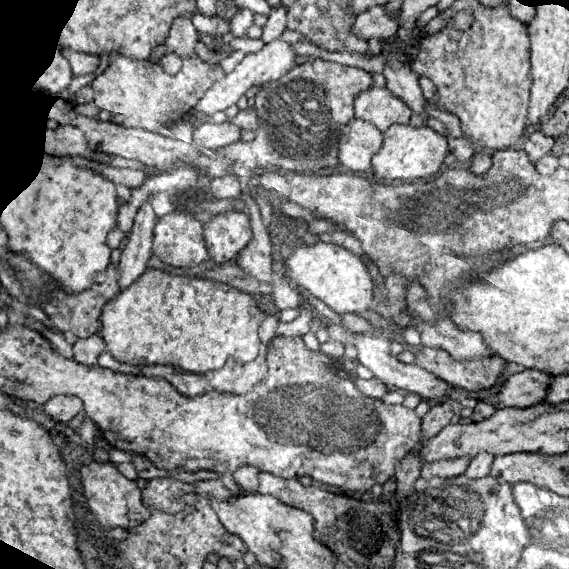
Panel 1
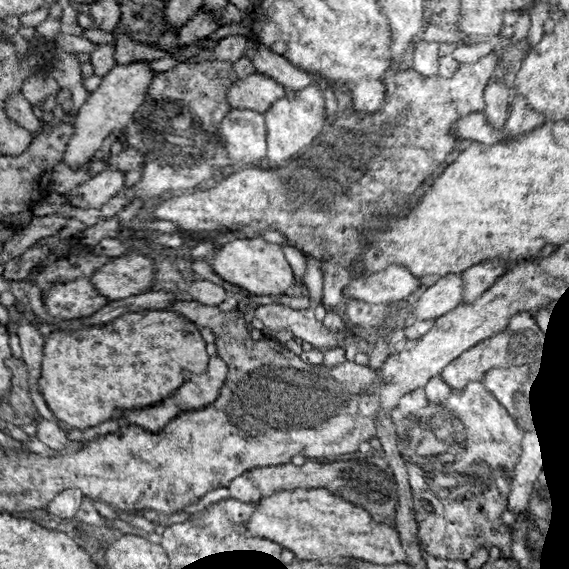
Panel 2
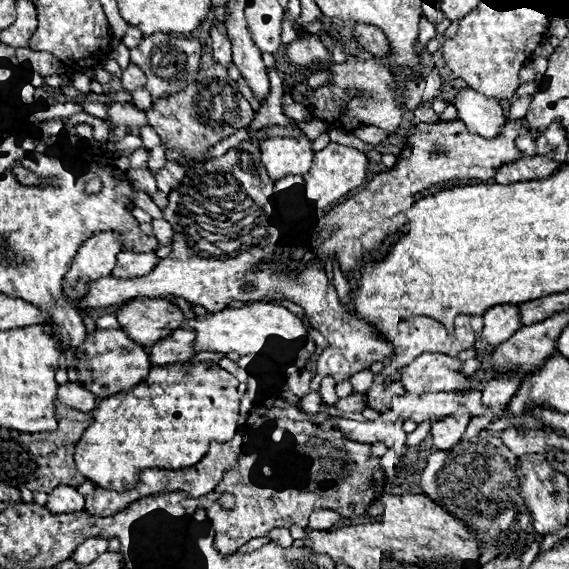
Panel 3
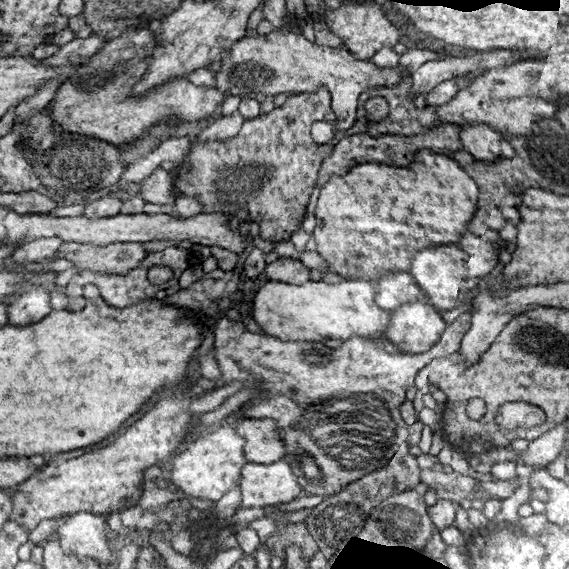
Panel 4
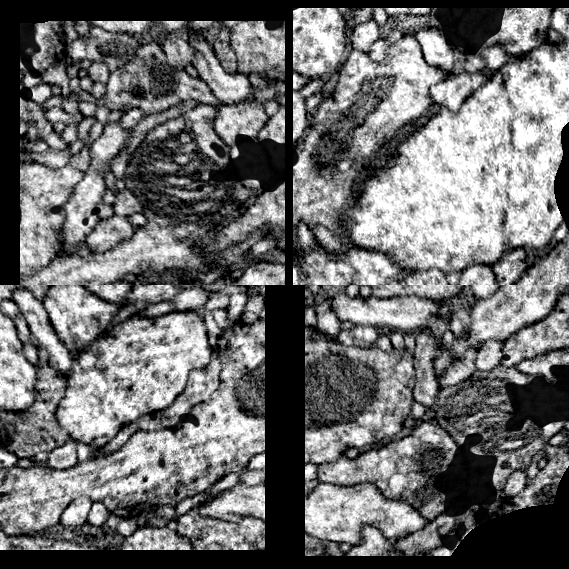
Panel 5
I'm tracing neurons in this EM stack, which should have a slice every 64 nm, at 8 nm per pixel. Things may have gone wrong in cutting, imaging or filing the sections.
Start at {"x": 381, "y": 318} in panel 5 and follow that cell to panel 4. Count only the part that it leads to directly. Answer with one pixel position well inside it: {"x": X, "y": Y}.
{"x": 120, "y": 258}

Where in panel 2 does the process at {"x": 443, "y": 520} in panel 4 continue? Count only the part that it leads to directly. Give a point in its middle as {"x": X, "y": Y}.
{"x": 105, "y": 11}

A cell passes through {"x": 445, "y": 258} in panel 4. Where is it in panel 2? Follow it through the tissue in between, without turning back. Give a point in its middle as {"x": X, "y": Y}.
{"x": 72, "y": 300}

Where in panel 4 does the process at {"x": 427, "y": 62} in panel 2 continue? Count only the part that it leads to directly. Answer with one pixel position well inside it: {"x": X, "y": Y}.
{"x": 127, "y": 555}

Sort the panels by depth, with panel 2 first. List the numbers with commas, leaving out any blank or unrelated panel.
2, 1, 5, 3, 4

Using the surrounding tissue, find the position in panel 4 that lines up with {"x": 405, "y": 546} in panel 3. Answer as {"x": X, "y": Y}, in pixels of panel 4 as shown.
{"x": 138, "y": 90}

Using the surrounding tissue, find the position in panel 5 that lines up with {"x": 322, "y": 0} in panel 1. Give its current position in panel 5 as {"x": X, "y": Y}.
{"x": 130, "y": 62}

